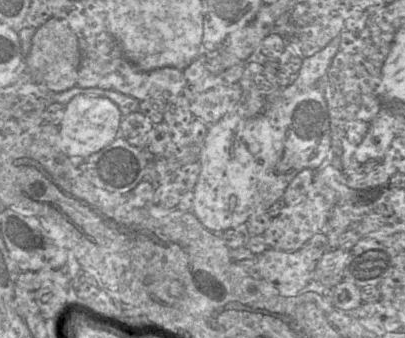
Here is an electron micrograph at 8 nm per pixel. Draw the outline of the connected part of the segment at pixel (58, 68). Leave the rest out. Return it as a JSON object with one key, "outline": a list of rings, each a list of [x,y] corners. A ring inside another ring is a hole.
{"outline":[[[52,16],[38,27],[24,62],[25,71],[52,92],[62,92],[76,86],[80,66],[80,47],[76,35],[67,22]]]}

